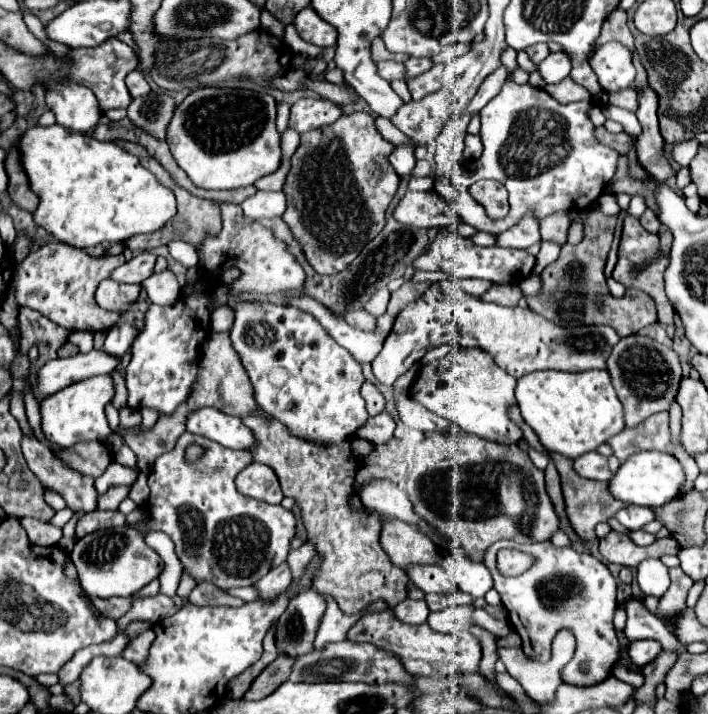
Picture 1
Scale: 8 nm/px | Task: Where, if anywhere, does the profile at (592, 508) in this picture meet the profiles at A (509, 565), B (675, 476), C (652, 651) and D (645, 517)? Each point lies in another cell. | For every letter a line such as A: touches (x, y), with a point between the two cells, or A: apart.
A: apart
B: touches (613, 497)
C: apart
D: touches (618, 510)

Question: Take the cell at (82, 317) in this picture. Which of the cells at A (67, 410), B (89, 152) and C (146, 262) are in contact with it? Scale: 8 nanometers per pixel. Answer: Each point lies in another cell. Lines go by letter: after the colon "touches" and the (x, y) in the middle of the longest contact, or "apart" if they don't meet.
A: apart
B: touches (70, 245)
C: touches (114, 269)

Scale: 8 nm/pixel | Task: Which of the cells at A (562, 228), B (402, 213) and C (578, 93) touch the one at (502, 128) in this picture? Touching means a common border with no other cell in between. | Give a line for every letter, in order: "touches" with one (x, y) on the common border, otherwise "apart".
A: touches (554, 212)
B: touches (455, 213)
C: touches (561, 101)

